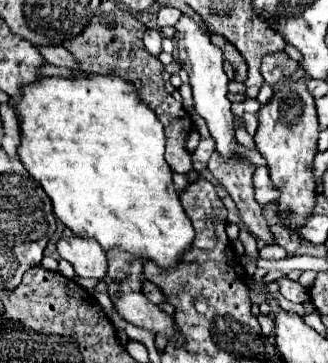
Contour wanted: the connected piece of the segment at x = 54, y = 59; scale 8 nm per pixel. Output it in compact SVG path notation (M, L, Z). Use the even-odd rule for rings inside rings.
M38 46L42 58L54 66L74 68L74 56L64 46Z

